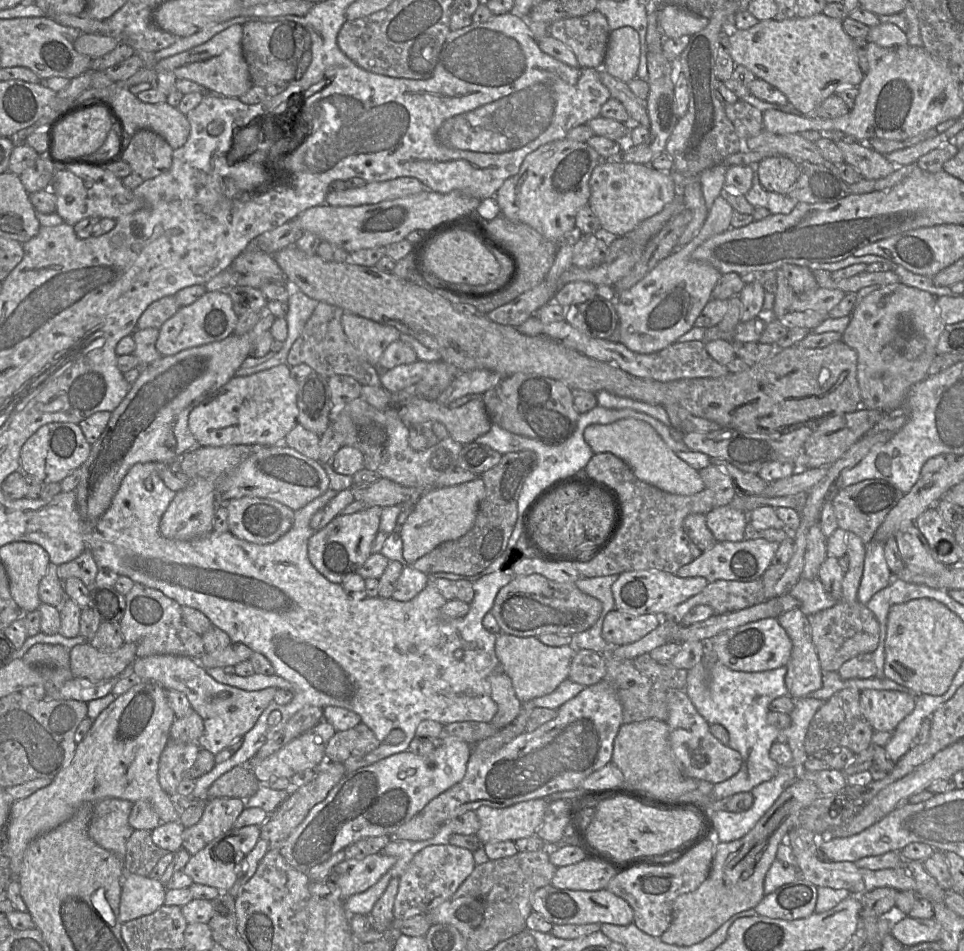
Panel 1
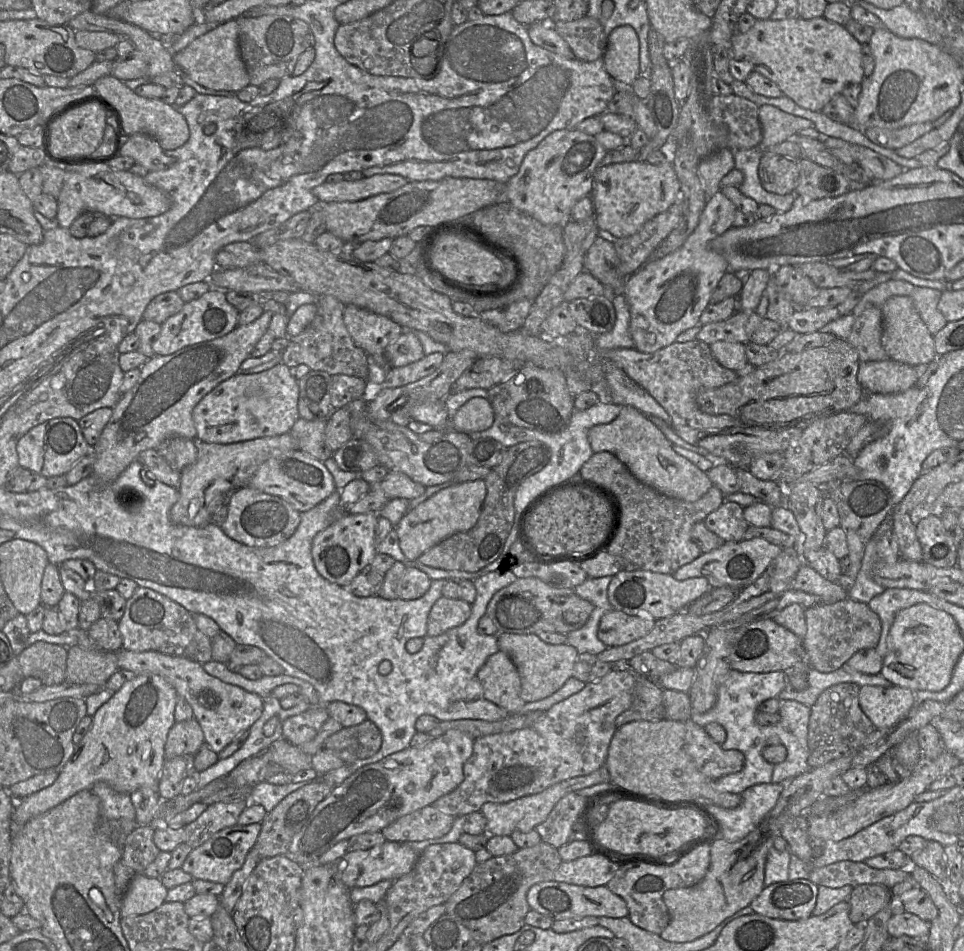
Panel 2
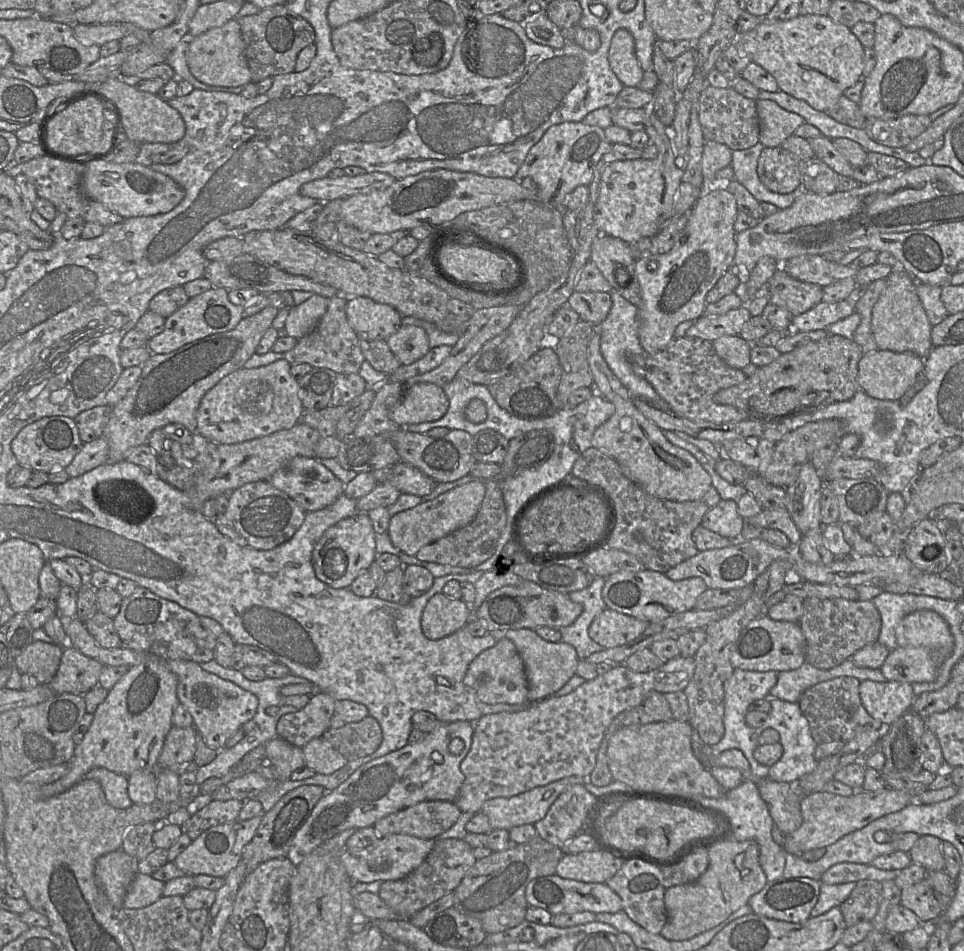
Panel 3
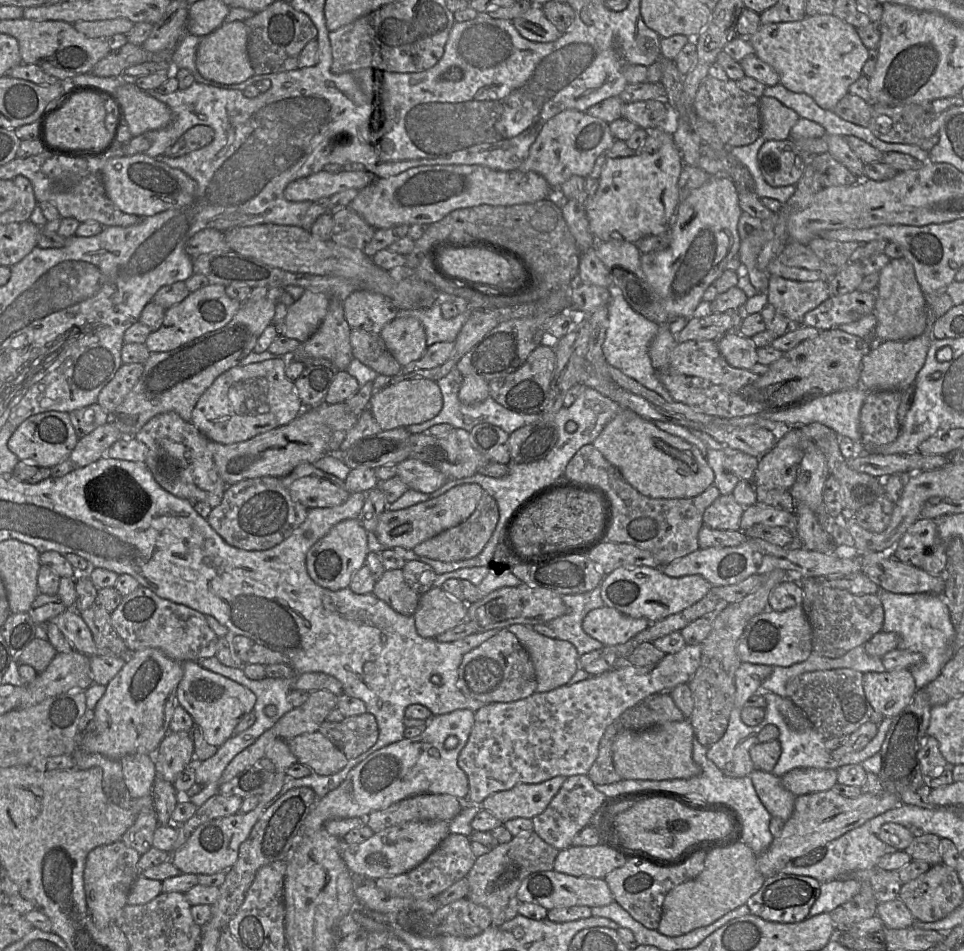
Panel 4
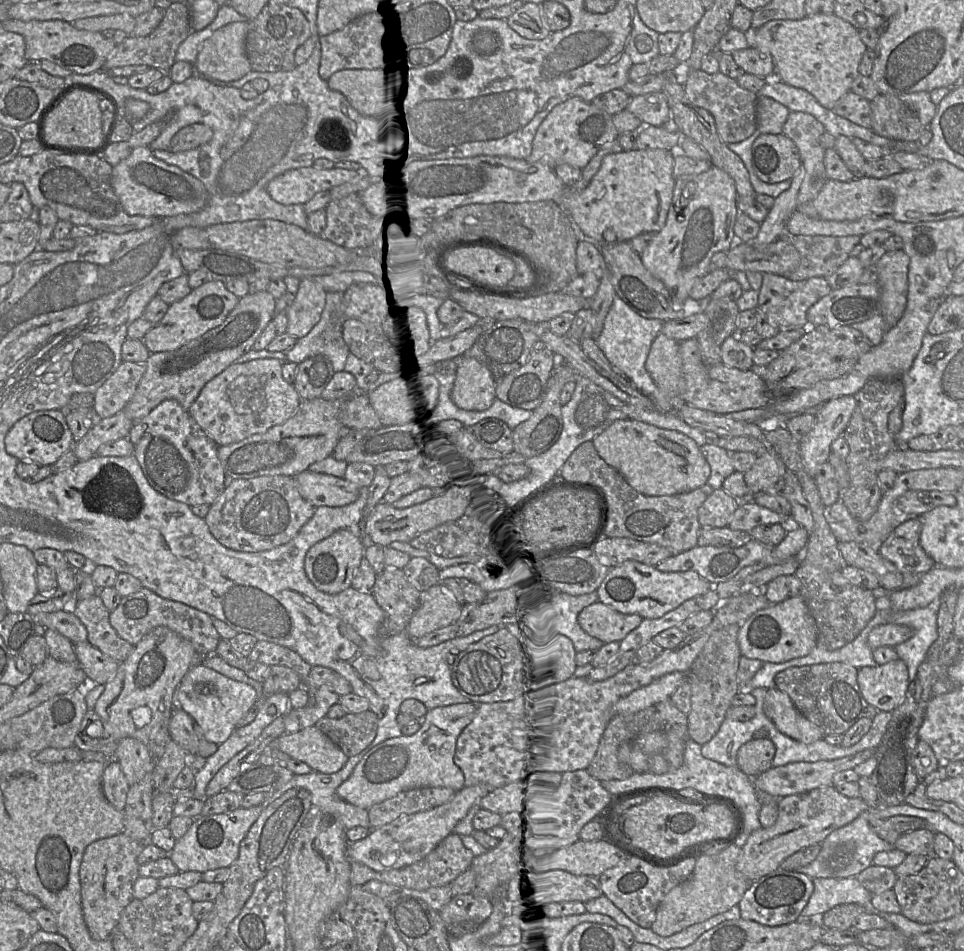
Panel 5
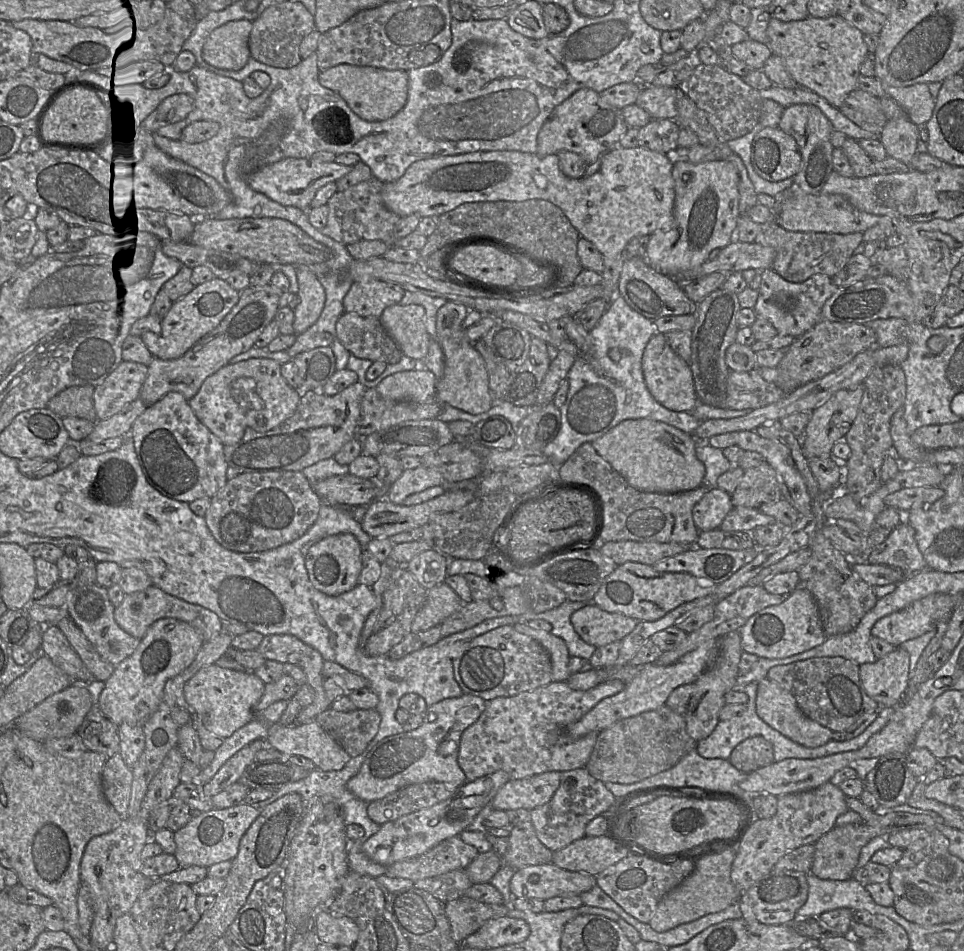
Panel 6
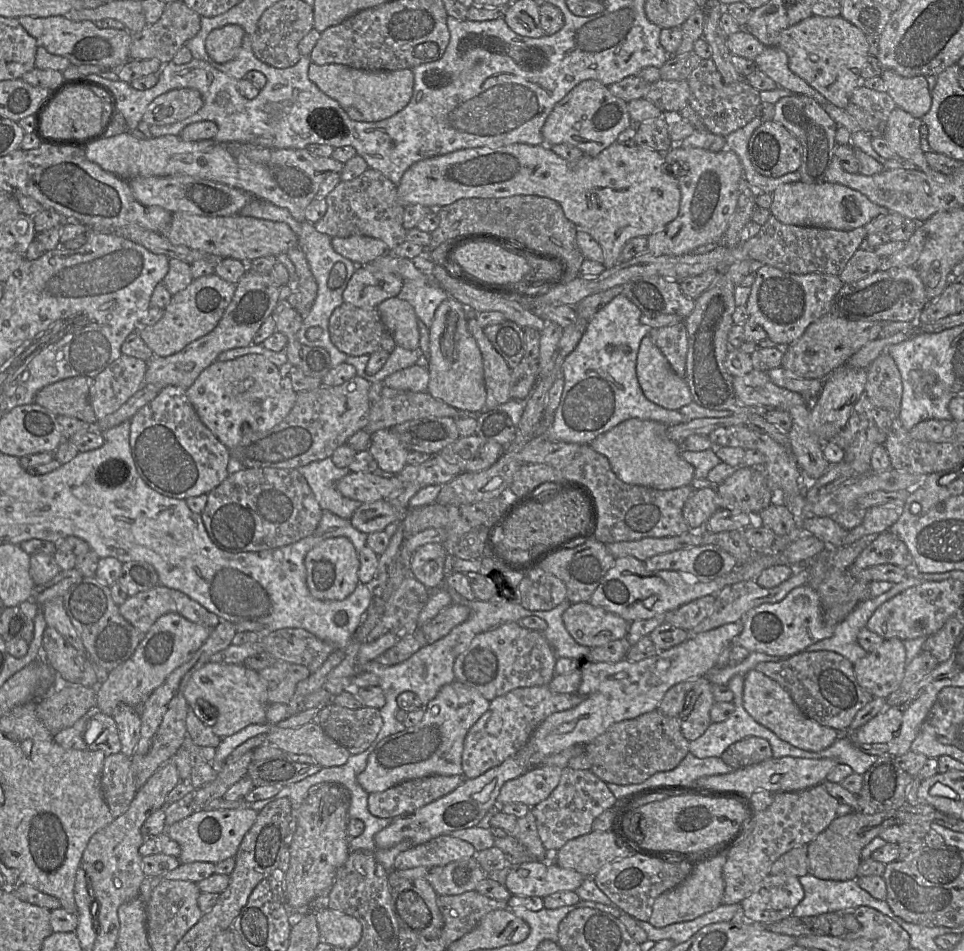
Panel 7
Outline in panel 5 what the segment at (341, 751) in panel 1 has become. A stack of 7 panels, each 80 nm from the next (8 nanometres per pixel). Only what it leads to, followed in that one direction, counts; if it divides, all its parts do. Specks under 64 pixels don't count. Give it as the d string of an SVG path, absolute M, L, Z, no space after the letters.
M374 712L347 713L341 718L325 716L315 725L328 736L347 757L352 757L368 747L378 731L378 718Z

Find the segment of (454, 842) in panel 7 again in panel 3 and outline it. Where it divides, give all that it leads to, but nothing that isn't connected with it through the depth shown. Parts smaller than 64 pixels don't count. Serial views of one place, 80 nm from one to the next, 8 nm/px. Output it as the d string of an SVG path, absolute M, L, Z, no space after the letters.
M464 839L437 840L420 866L404 878L382 882L378 895L399 918L410 919L423 908L453 892L475 863L473 849Z

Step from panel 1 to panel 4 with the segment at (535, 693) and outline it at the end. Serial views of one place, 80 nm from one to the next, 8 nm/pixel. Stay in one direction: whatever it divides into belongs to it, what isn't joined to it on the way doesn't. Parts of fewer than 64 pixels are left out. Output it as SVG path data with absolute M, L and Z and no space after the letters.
M513 624L507 627L528 652L536 673L536 692L543 693L566 685L579 668L579 655L568 641L549 638L536 632L532 626Z

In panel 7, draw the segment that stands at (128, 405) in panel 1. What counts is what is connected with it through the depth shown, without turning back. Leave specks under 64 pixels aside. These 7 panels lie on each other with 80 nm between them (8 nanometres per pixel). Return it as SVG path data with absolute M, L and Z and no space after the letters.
M251 269L246 271L235 286L231 302L212 331L191 342L175 354L167 357L154 356L149 362L146 362L148 367L144 375L144 385L154 385L159 389L166 386L187 389L205 368L217 361L219 354L253 343L256 332L263 322L272 315L279 301L280 287L277 286L270 274L259 274Z

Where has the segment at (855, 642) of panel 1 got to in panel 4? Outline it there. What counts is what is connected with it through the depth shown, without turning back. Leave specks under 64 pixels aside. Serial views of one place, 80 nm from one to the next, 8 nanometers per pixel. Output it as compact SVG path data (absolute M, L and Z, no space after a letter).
M800 578L798 582L802 588L802 607L812 629L813 651L818 655L839 658L882 630L884 611L877 594L852 594L823 585L816 578Z

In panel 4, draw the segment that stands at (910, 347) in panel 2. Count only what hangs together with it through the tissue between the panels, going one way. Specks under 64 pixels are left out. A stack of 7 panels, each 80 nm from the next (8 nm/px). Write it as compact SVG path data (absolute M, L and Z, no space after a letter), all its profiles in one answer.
M904 258L891 259L879 272L879 282L875 291L876 302L873 314L877 319L874 329L874 341L871 345L883 341L907 341L924 333L928 324L928 304L915 277L912 265Z

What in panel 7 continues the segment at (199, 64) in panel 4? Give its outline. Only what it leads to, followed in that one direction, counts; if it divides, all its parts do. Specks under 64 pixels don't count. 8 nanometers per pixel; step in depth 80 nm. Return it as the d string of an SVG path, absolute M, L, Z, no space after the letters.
M228 24L214 29L206 39L206 51L217 63L234 59L241 47L244 29L237 24Z

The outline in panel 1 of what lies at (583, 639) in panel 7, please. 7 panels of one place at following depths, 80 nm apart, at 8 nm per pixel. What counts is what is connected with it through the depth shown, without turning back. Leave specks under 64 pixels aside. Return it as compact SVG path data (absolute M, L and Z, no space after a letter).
M609 611L602 626L602 637L611 646L630 644L658 627L661 617L656 614L628 614Z

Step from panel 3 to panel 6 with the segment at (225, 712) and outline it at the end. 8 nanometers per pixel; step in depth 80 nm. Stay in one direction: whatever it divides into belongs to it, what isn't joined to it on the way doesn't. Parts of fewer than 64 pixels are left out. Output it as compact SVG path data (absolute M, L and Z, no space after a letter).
M211 664L200 669L184 686L184 697L208 731L225 739L255 718L254 707L265 683L253 671L236 671Z

